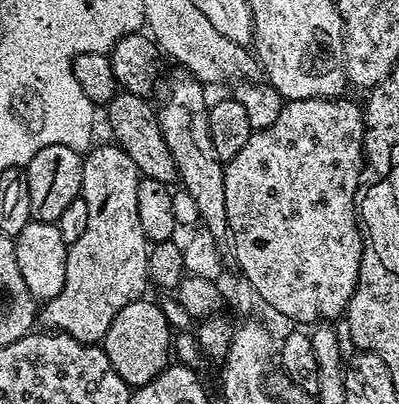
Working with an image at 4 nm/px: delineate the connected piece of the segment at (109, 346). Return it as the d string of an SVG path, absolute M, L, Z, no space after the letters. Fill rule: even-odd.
M142 297L125 304L125 308L113 316L113 324L109 324L109 332L105 332L101 343L105 356L109 356L109 364L113 364L113 372L132 388L149 384L172 361L171 326L167 323L167 314L157 303L147 301Z

